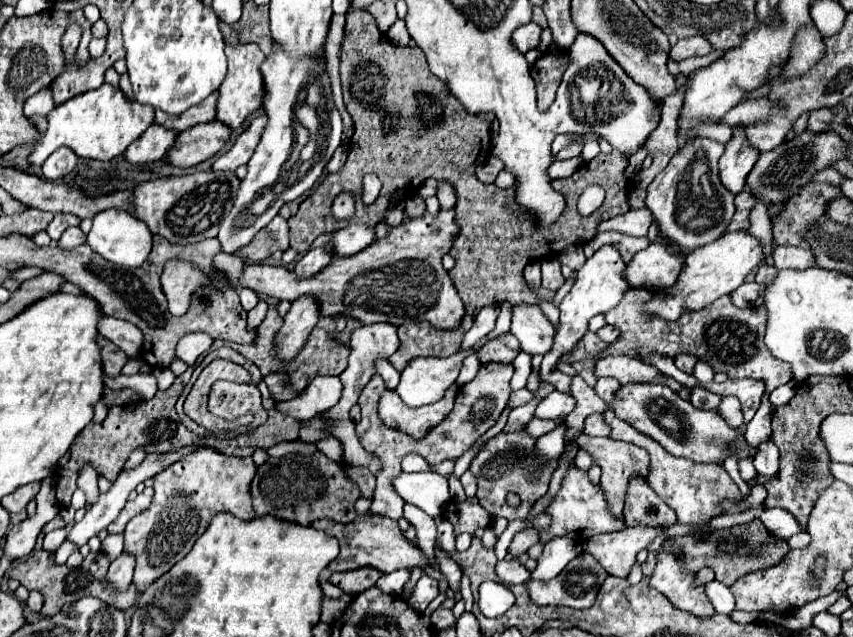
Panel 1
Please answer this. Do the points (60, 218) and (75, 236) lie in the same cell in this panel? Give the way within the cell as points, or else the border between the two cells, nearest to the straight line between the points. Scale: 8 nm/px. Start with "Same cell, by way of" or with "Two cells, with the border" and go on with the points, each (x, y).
Two cells, with the border (56, 245), (59, 242), (59, 239), (63, 236), (63, 233), (68, 228), (79, 226)

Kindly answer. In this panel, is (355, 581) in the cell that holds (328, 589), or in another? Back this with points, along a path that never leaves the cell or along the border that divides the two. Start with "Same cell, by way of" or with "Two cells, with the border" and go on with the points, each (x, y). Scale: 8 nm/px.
Two cells, with the border (330, 577), (329, 581), (331, 581), (331, 583), (334, 586), (337, 585), (337, 587), (340, 587), (346, 594)

